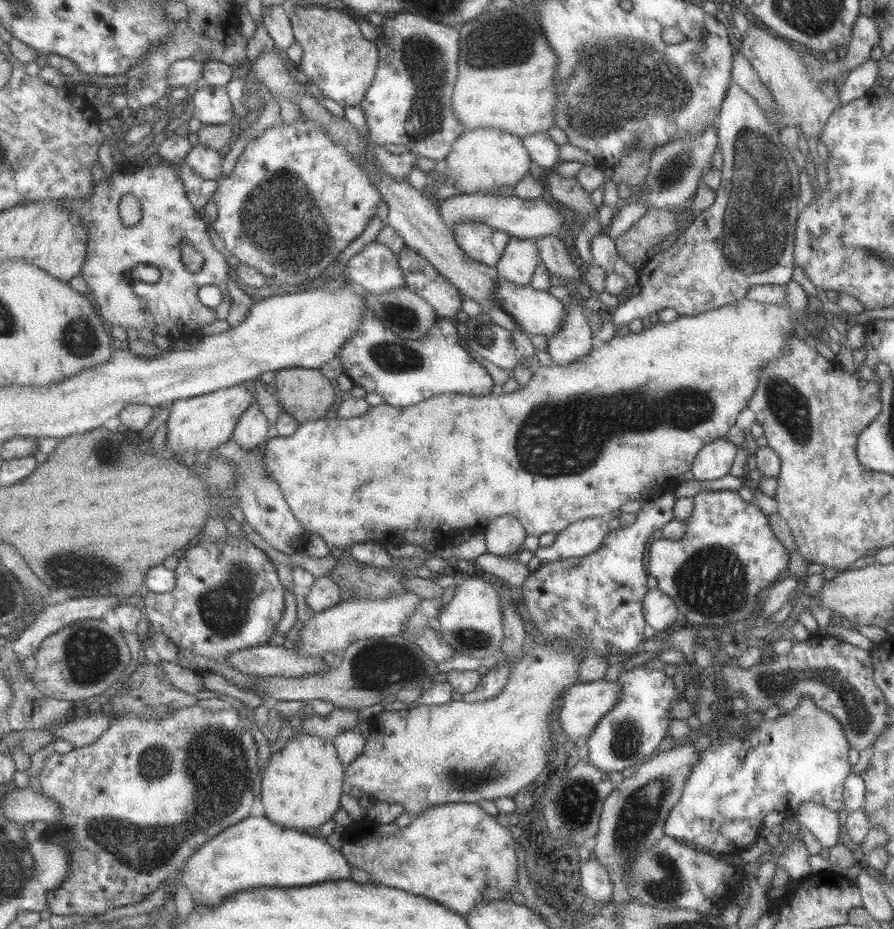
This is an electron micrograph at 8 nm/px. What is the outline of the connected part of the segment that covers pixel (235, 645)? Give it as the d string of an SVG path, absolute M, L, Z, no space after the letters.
M228 534L222 543L209 542L204 538L185 550L175 568L177 586L168 593L150 591L145 596L145 614L153 631L161 632L171 639L177 647L191 651L199 657L226 664L231 667L228 657L232 653L267 645L272 642L277 624L281 622L287 606L287 589L277 574L277 568L269 556L254 546L245 536Z

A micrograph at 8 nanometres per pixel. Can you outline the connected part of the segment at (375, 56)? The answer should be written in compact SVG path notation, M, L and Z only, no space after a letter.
M324 5L297 6L290 14L296 42L302 48L300 71L339 105L360 106L377 76L381 52L376 41L365 38L351 14Z

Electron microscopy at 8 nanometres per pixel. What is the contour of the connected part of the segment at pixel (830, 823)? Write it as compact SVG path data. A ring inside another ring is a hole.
M803 802L795 810L794 821L803 828L807 828L822 847L829 849L839 840L841 822L837 811L813 802Z

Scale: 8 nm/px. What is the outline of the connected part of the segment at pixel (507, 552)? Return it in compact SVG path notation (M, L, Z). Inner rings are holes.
M503 515L495 519L483 532L487 539L488 551L502 557L511 557L521 552L527 538L521 520L513 515Z

